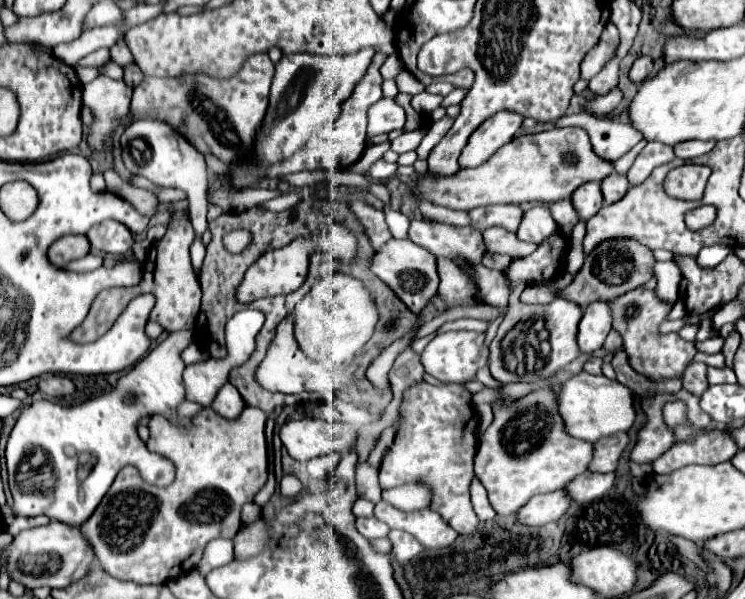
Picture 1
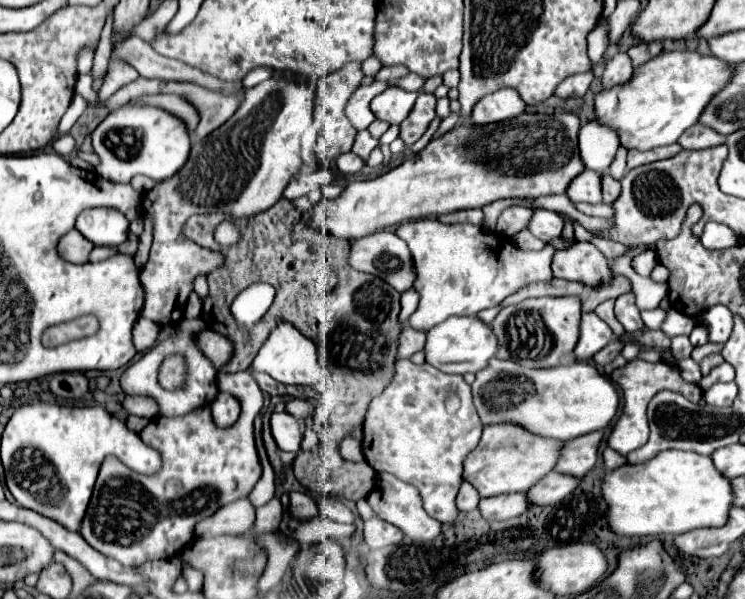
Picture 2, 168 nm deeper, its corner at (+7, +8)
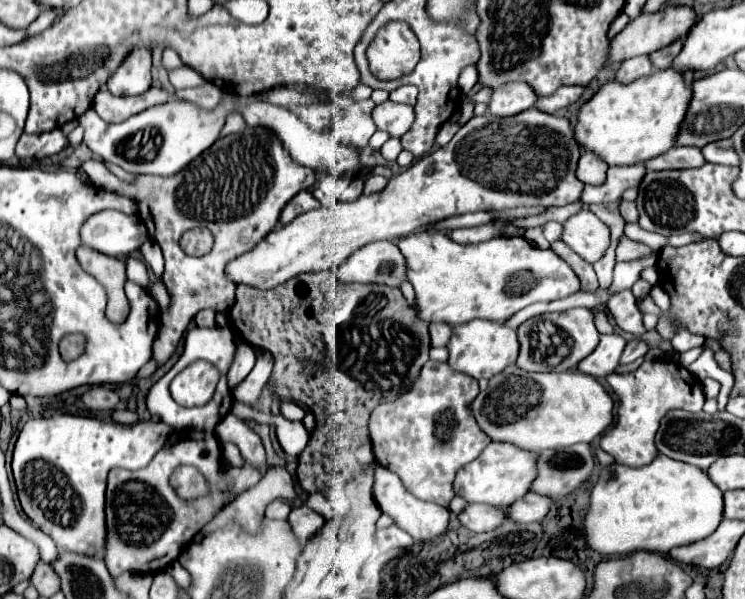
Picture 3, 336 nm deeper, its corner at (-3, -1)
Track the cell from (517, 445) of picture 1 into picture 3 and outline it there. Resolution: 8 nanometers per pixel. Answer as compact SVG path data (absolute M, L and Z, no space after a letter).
M489 443L475 461L459 469L453 481L453 489L467 503L485 503L497 509L509 507L529 491L533 479L537 477L535 461L537 453L523 451L511 443Z

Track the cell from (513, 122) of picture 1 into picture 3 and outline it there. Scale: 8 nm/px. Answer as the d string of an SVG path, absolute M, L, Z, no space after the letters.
M523 81L499 85L499 89L493 91L493 97L489 103L489 113L499 115L499 117L517 115L517 113L533 107L535 99L537 99L537 93L529 85L523 85Z

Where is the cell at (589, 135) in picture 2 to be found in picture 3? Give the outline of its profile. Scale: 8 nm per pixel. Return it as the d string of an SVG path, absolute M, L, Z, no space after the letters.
M583 153L579 163L577 163L577 179L585 185L601 185L605 181L607 165L603 159L595 157L593 153Z

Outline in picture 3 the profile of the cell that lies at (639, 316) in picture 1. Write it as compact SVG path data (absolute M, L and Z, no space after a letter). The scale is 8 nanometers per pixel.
M621 291L617 295L613 295L607 303L607 307L611 309L613 317L617 317L617 325L623 331L629 331L633 335L641 335L645 333L643 321L641 321L641 311L635 305L635 297L631 291Z

